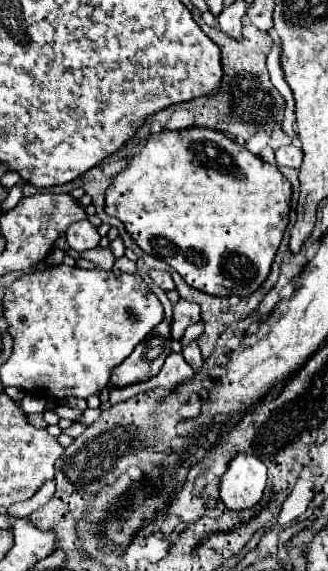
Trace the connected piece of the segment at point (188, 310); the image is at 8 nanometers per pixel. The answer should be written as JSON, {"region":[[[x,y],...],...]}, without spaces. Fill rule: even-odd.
{"region":[[[179,301],[173,307],[173,323],[171,323],[171,337],[175,341],[179,341],[185,333],[185,329],[193,323],[199,321],[199,305],[189,303],[189,301]]]}

